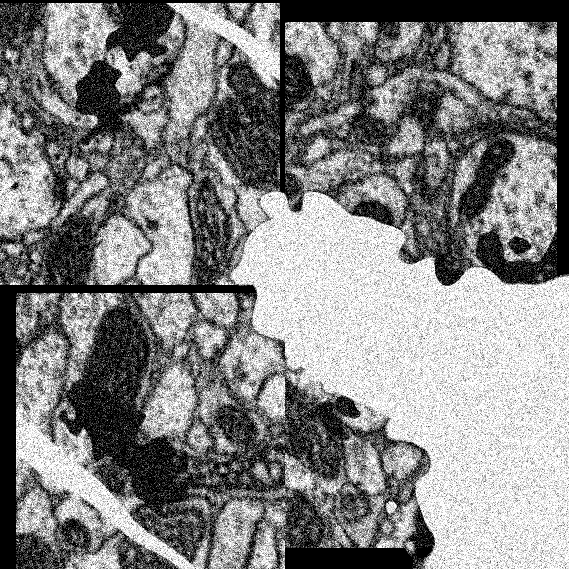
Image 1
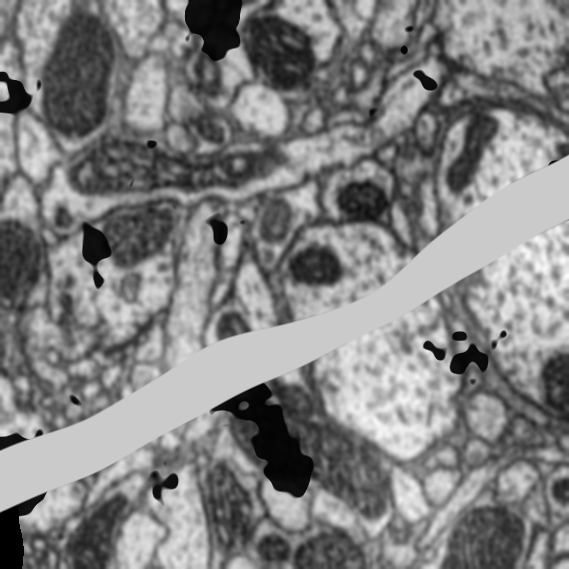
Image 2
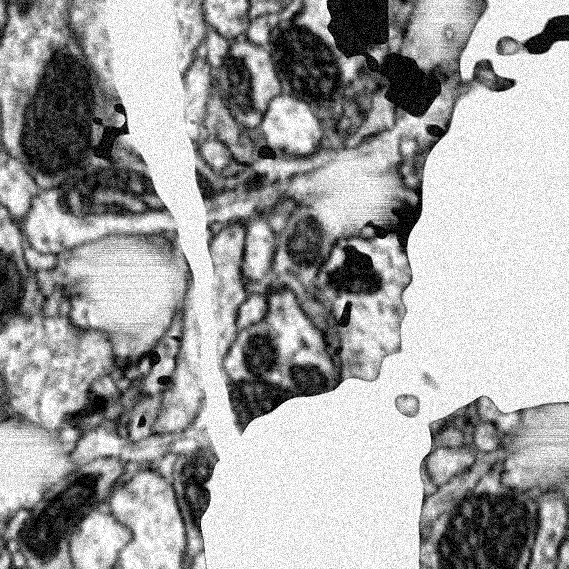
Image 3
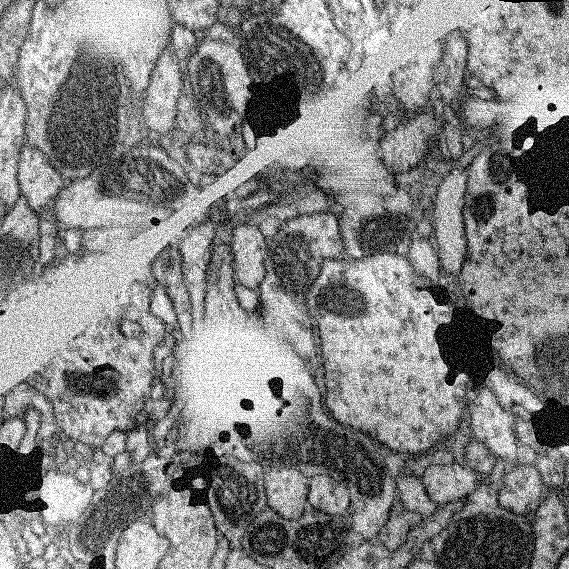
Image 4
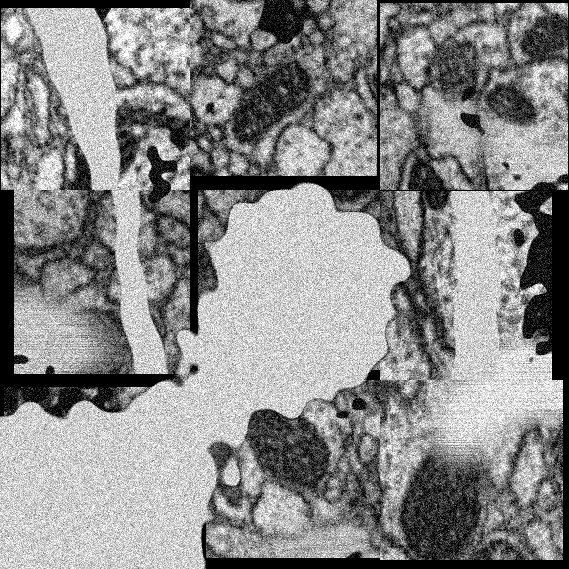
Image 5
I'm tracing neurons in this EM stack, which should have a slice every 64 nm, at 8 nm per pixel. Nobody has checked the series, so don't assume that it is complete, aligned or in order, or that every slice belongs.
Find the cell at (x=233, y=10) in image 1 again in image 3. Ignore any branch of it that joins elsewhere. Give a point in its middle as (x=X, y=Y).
(x=259, y=248)

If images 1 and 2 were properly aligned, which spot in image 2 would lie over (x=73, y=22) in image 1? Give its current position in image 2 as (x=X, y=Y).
(x=73, y=276)

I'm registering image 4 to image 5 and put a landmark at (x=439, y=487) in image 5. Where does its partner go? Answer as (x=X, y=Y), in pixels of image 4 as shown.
(x=82, y=106)

